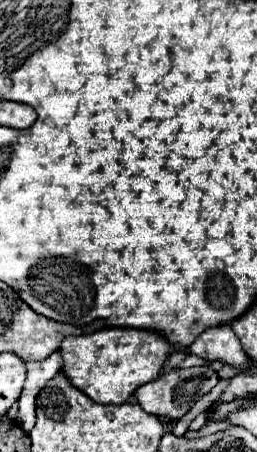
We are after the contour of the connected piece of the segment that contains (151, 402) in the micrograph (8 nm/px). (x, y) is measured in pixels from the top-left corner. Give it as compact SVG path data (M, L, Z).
M191 367L191 369L177 369L167 375L157 377L155 381L149 381L141 385L135 391L135 401L151 415L157 417L169 417L169 419L181 419L195 401L199 401L205 393L209 393L219 383L219 377L209 367Z

